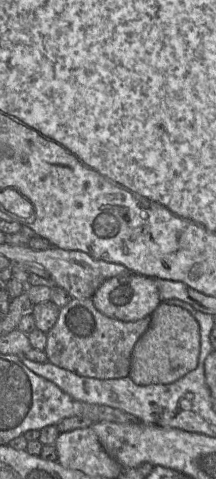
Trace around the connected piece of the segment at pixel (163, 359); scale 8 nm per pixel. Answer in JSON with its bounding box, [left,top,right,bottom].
[128,301,200,385]

